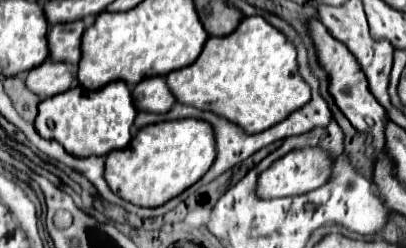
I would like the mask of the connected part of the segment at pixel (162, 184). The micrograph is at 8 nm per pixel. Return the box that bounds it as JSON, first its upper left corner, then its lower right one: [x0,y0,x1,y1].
[105,121,215,207]

